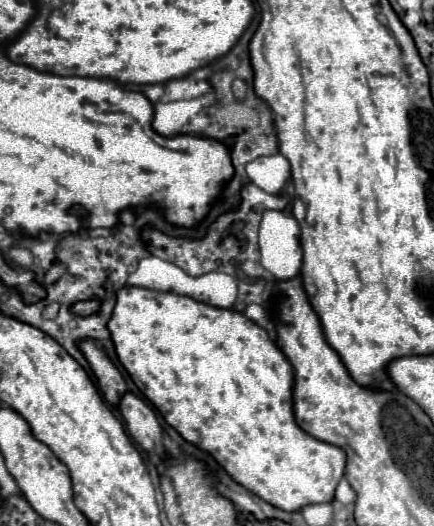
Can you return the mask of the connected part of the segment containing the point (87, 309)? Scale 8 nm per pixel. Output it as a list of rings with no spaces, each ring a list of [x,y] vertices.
[[[89,300],[89,302],[77,302],[73,308],[71,308],[75,314],[81,314],[81,316],[87,316],[95,310],[99,310],[99,302],[97,300]]]

